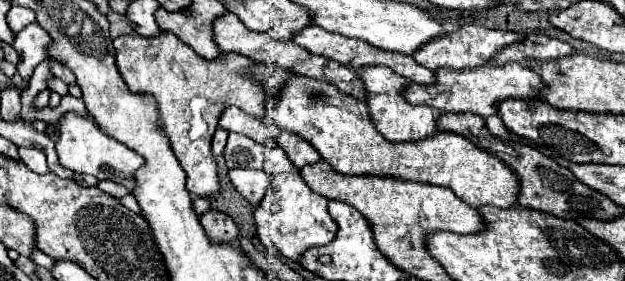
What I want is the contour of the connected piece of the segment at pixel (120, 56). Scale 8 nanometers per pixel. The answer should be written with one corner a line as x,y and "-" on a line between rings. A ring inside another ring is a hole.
160,32
154,38
138,34
118,36
114,38
114,48
116,66
128,88
136,94
148,94
158,102
160,120
170,138
170,146
186,172
186,190
196,196
216,194
220,182
210,140
218,128
222,110
236,104
250,116
266,116
266,100
270,100
270,94
258,80
244,74
254,62
248,62
236,52
220,52
216,60
208,62
194,54
194,50
182,44
172,32

